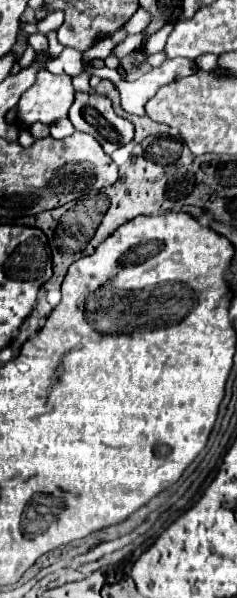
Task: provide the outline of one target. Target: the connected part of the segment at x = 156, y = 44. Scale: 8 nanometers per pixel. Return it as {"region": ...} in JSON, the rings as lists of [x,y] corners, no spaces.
{"region":[[[178,19],[167,22],[159,31],[149,37],[145,49],[147,53],[158,53],[163,51],[167,38],[174,29]]]}

